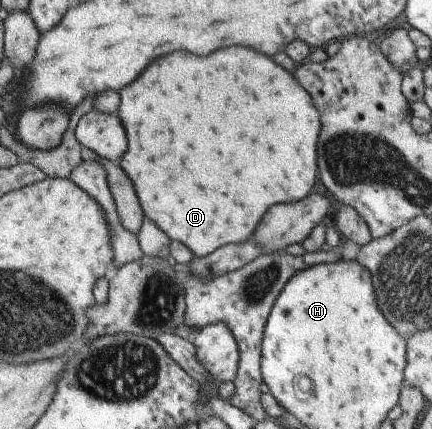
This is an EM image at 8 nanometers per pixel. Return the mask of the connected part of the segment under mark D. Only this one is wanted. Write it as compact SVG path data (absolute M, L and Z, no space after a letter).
M238 45L222 49L210 57L198 57L182 51L158 59L158 63L152 63L148 71L142 73L142 77L138 77L128 89L122 91L120 115L126 123L126 129L130 131L130 151L123 155L120 164L133 181L146 217L154 220L171 239L184 244L198 258L212 254L219 247L252 240L254 231L276 203L280 205L304 199L310 195L316 185L316 177L319 177L318 145L321 141L322 121L310 92L302 87L296 76L286 71L285 67L280 67L272 57L250 47Z

